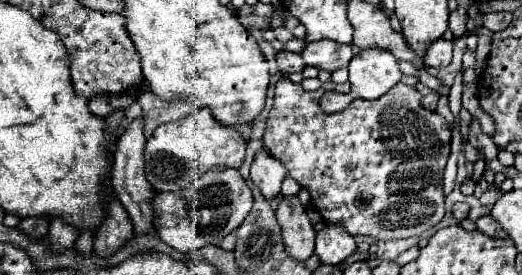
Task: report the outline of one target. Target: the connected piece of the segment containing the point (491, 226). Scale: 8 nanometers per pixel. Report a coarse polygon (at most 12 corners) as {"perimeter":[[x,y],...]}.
{"perimeter":[[482,215],[476,221],[478,231],[490,237],[506,237],[504,229],[492,219]]}

